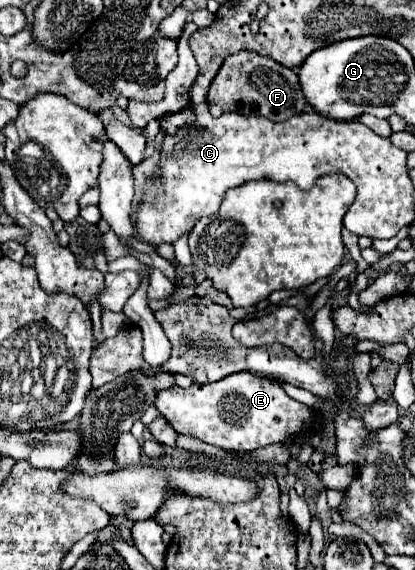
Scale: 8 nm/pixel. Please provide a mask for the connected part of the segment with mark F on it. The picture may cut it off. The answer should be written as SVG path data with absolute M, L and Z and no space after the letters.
M251 51L233 53L223 61L219 73L209 87L207 103L213 117L235 111L241 115L263 115L271 121L285 121L307 107L297 83L297 73L273 61L271 57L261 57L259 53Z

